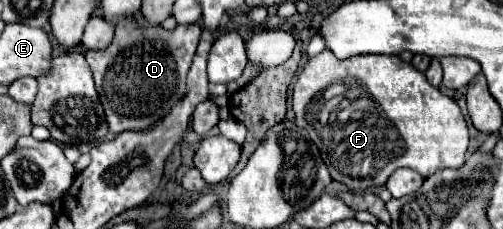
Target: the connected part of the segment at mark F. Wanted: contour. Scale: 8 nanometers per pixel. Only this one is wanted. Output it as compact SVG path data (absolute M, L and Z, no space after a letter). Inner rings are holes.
M329 49L311 57L293 87L293 111L299 127L307 129L311 141L319 147L321 157L333 177L351 191L365 191L373 185L383 187L393 171L409 167L423 177L437 169L461 169L469 147L469 129L459 105L435 89L427 77L401 57L349 57L337 59Z

